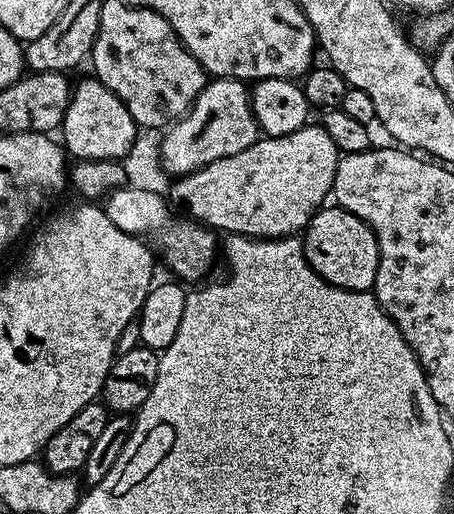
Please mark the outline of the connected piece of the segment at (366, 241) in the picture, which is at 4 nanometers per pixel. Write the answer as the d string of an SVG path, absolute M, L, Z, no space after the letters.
M335 204L325 205L308 219L302 234L304 255L313 272L343 290L371 291L378 276L378 240L374 232L358 216Z

